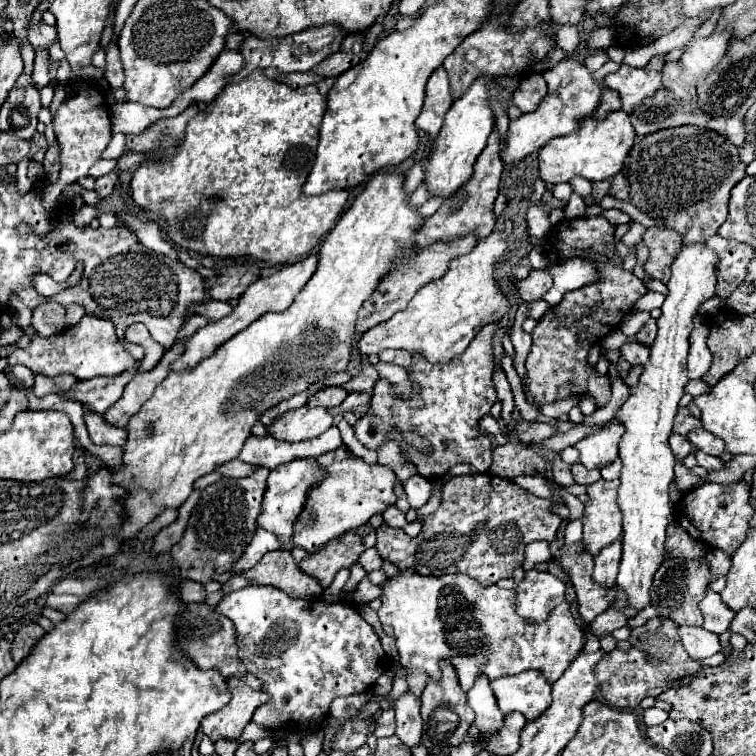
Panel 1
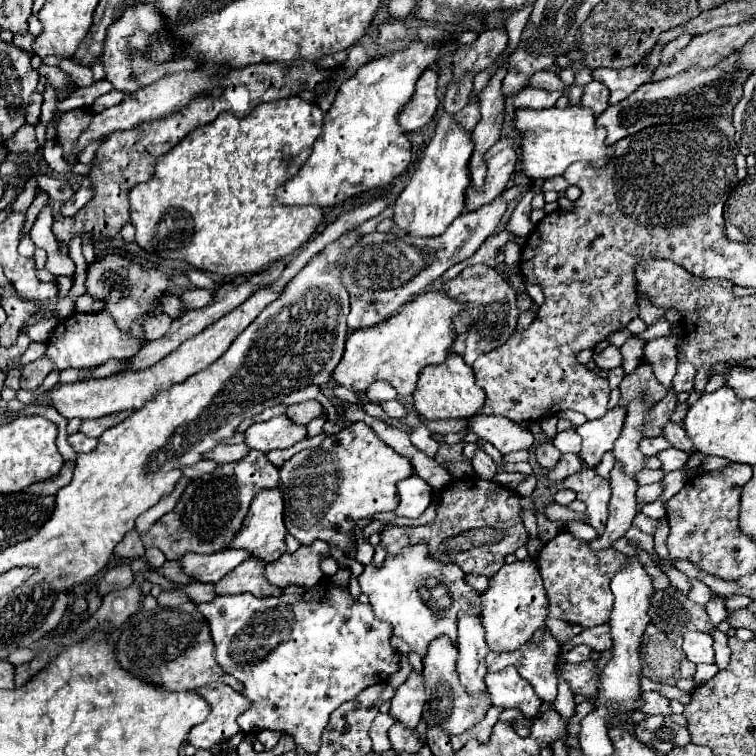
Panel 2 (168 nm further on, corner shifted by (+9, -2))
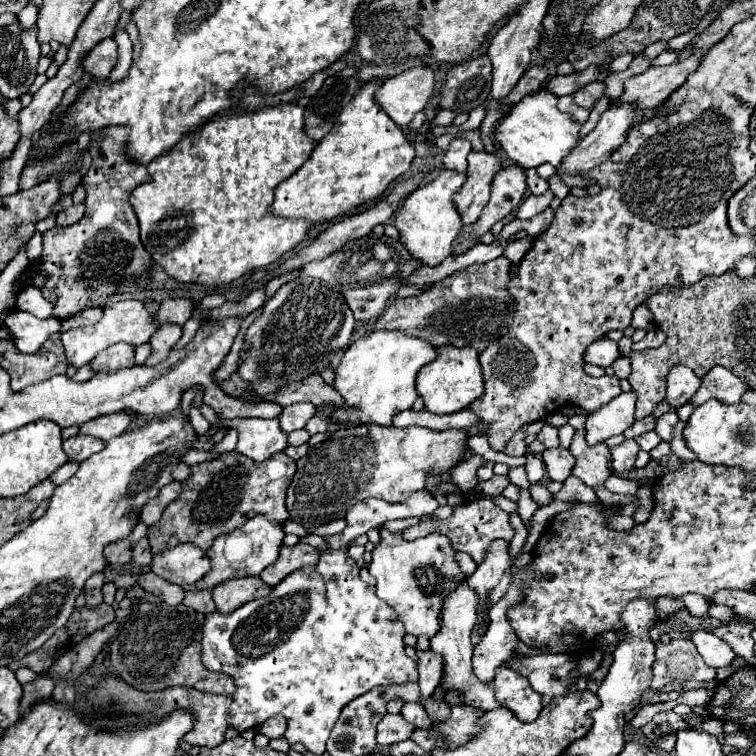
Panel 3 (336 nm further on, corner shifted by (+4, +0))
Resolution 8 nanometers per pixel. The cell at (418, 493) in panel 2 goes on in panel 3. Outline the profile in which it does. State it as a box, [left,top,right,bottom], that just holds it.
[203,489,439,755]

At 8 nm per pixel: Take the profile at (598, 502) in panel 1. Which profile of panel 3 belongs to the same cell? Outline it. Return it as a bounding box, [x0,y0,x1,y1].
[569,431,613,489]

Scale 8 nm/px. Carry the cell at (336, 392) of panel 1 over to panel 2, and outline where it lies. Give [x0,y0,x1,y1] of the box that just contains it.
[286,399,322,425]

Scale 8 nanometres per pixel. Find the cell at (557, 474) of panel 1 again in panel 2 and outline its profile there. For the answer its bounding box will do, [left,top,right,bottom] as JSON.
[536,441,562,469]

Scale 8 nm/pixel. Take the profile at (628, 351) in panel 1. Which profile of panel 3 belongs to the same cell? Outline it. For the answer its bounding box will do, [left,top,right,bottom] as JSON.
[585,337,621,367]

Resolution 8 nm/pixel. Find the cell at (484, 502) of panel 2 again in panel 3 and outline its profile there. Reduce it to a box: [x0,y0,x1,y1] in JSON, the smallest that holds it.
[401,495,515,565]

